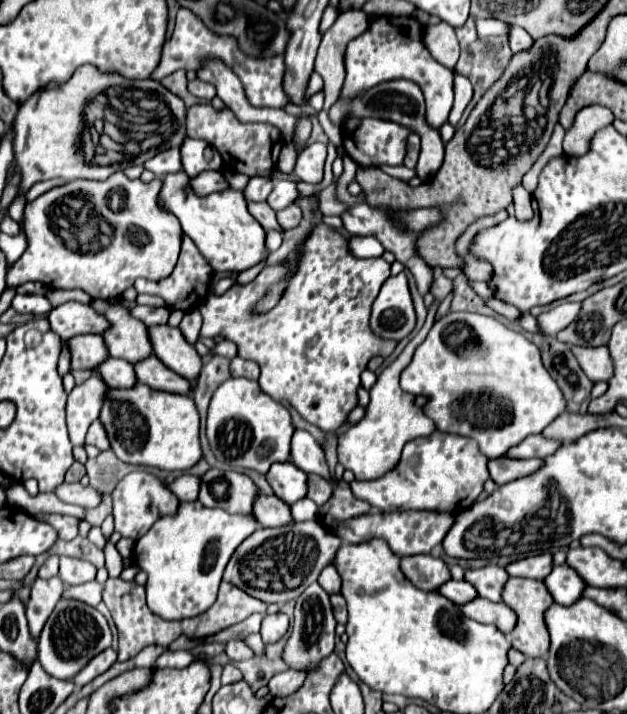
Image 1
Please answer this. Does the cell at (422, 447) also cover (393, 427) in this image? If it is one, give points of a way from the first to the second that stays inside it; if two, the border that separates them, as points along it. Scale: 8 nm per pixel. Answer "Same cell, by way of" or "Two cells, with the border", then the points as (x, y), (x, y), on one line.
Two cells, with the border (356, 479), (367, 481), (376, 480), (384, 476), (399, 463), (403, 448), (407, 442), (418, 437), (429, 436), (436, 429)

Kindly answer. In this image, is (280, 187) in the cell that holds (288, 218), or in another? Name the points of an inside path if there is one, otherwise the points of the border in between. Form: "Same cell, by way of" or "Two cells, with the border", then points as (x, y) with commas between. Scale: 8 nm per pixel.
Two cells, with the border (276, 213), (278, 211), (284, 210), (285, 208), (287, 208), (287, 206), (290, 206), (291, 204), (295, 203)

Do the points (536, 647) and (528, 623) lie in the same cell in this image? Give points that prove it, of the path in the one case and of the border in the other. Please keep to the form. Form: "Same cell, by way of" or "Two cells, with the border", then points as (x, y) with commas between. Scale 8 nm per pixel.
Same cell, by way of (535, 635)

